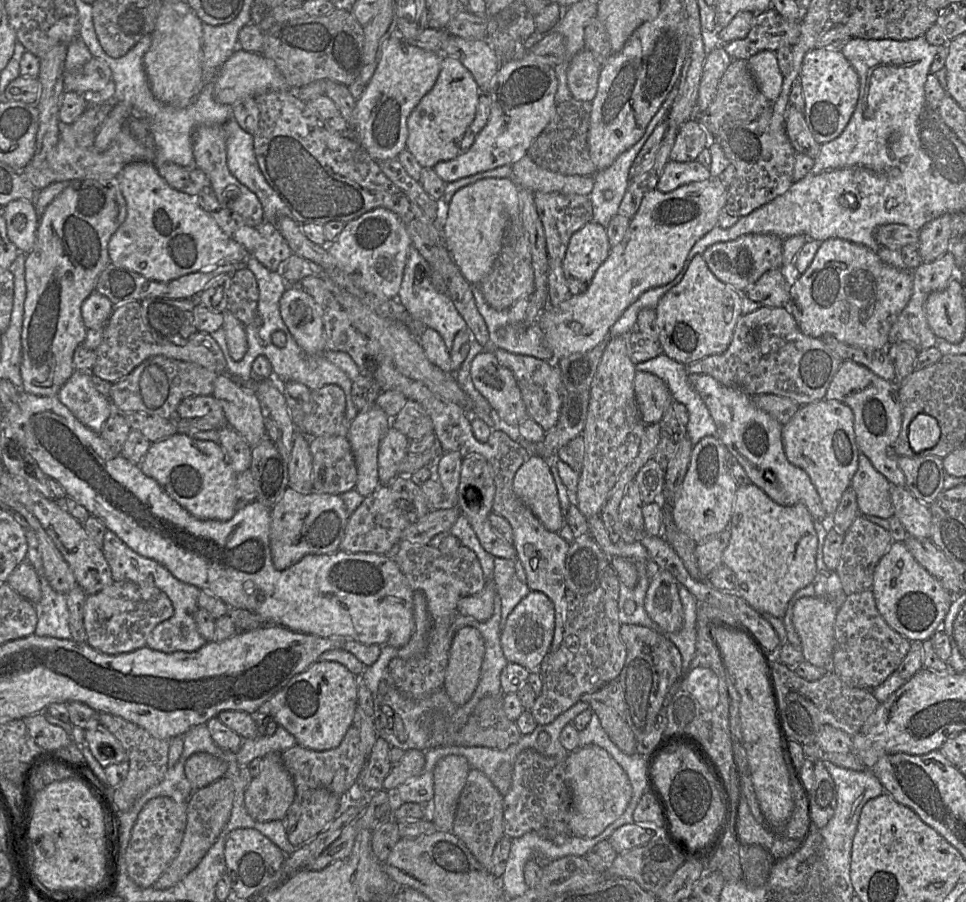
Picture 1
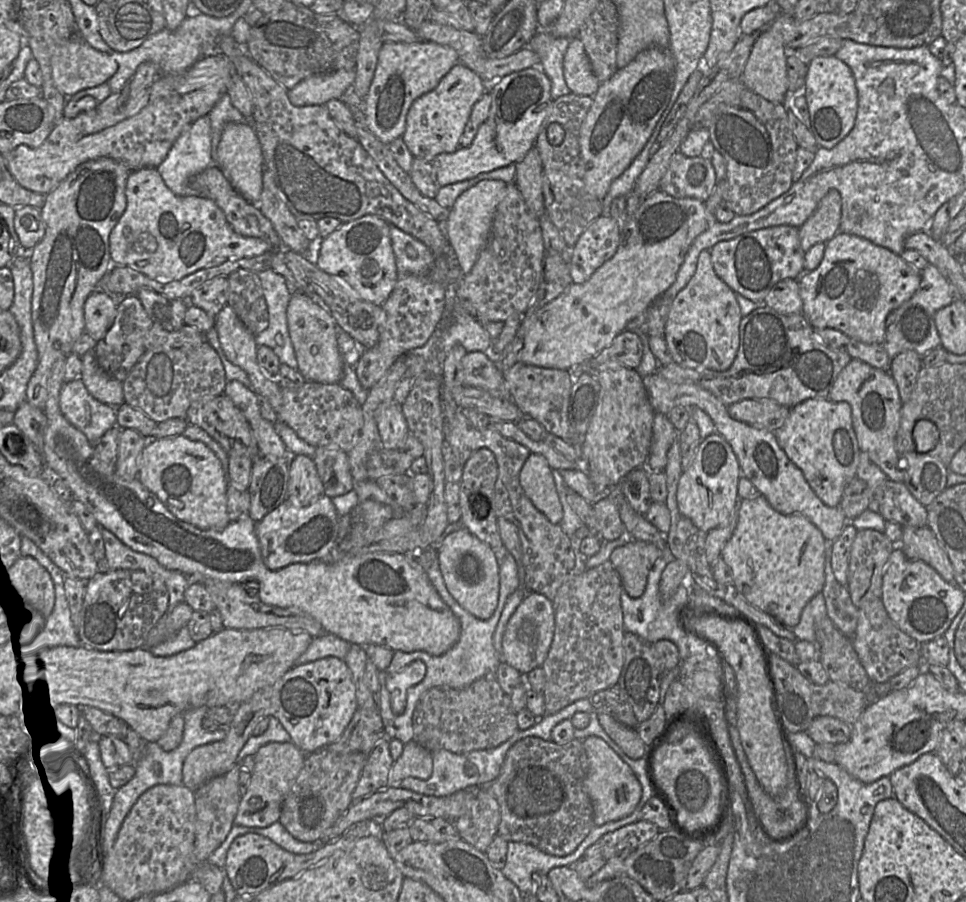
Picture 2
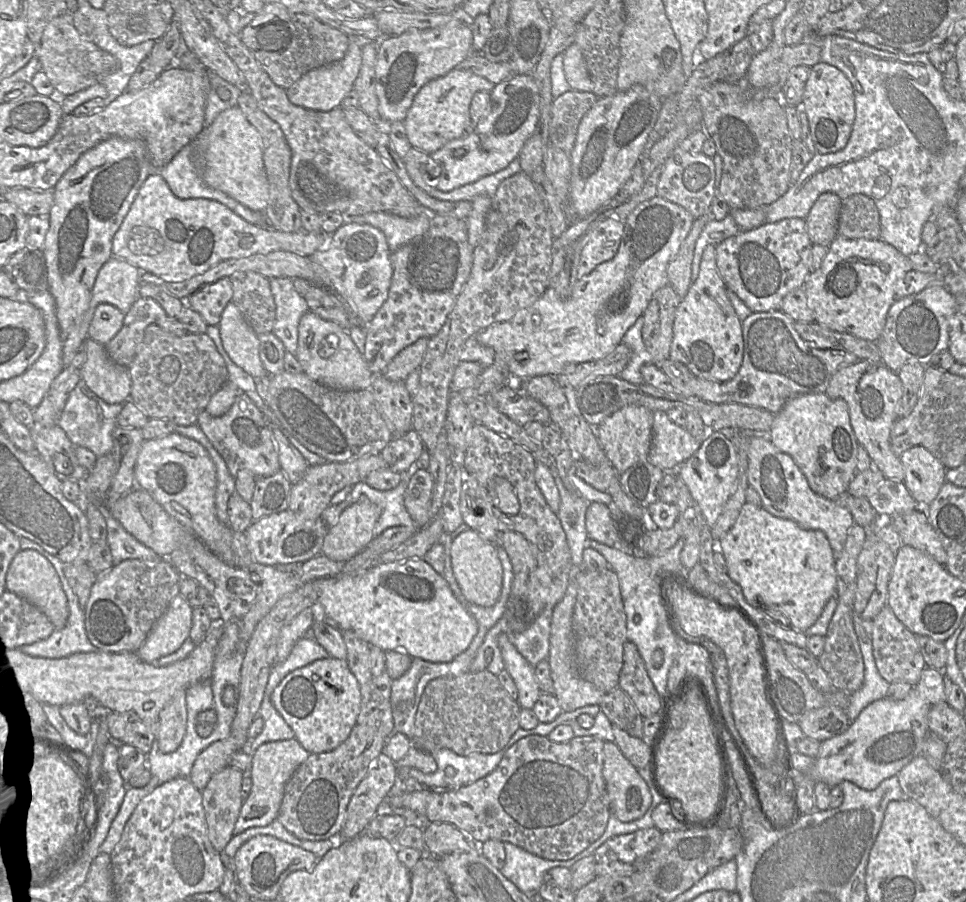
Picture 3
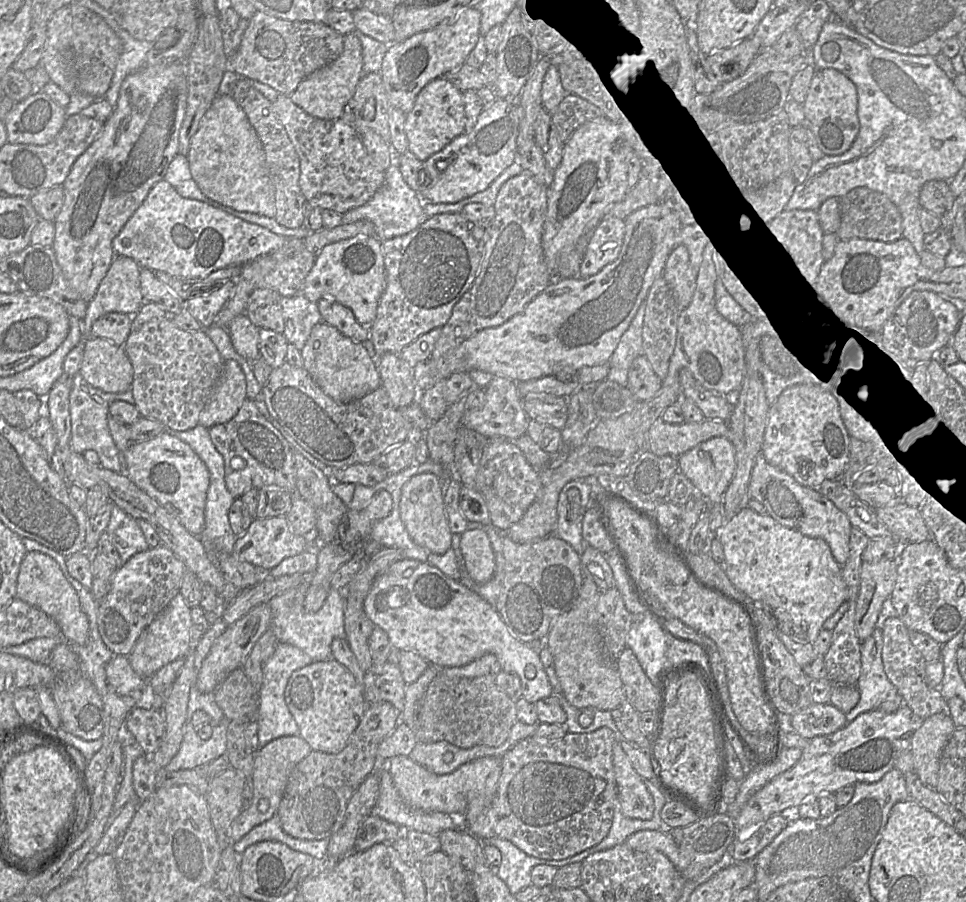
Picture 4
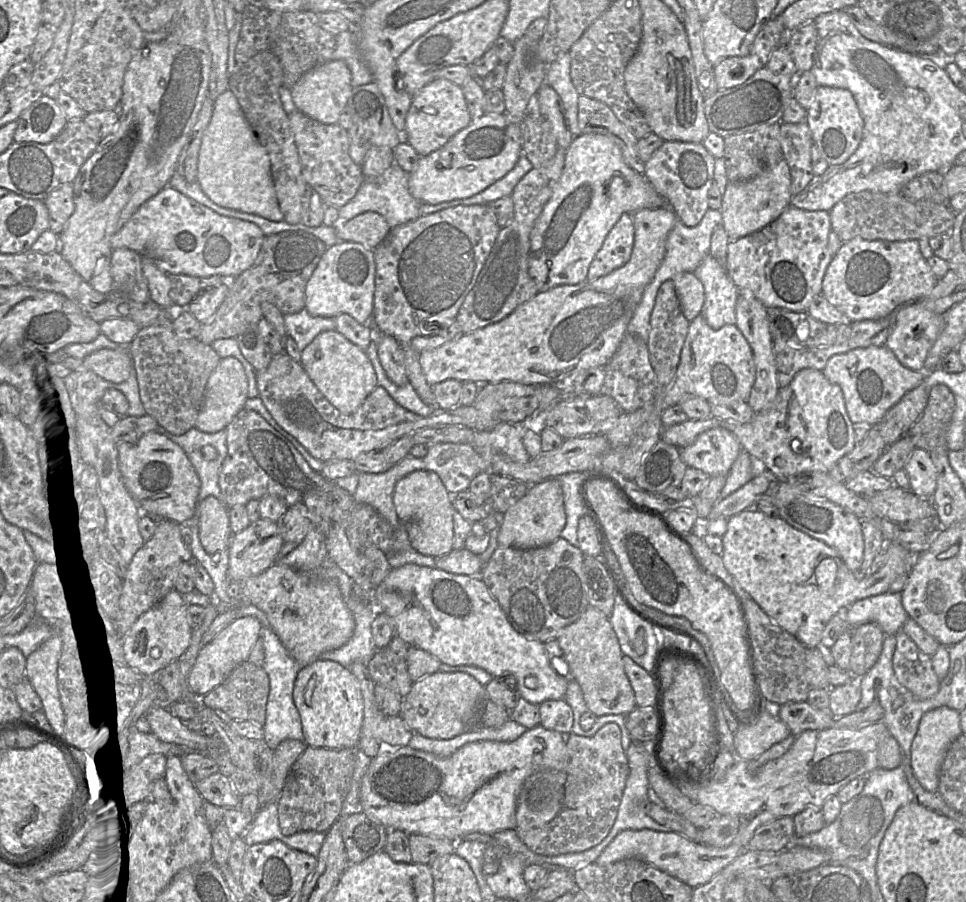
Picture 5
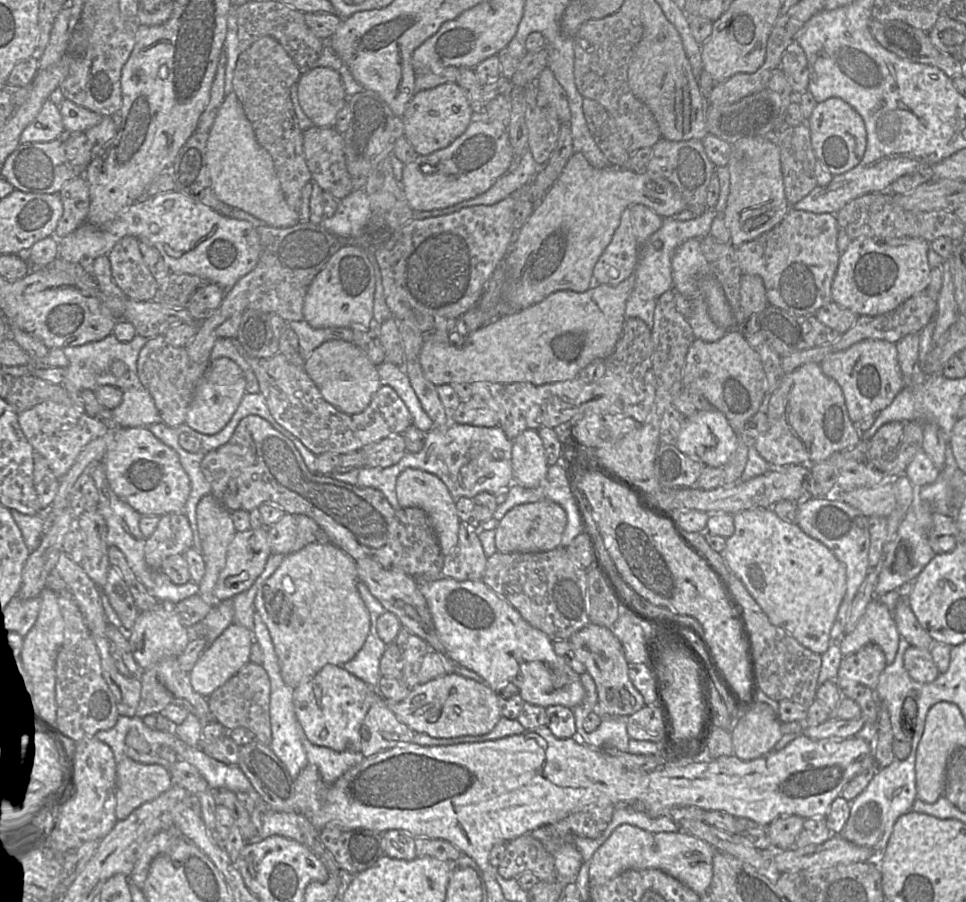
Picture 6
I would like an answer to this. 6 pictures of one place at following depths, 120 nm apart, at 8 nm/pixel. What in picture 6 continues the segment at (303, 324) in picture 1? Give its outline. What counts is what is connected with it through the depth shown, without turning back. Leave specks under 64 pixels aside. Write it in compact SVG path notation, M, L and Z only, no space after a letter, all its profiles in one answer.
M334 339L322 343L305 360L304 370L323 398L346 414L362 412L381 386L376 366L353 342L344 340Z

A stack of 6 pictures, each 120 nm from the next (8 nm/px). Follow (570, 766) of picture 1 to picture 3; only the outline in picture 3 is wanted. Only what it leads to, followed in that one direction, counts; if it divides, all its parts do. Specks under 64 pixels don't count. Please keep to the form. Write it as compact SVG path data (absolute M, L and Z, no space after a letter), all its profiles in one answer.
M604 742L603 778L609 799L610 815L613 814L621 822L637 820L649 809L652 796L647 784L637 769L623 756L615 742Z

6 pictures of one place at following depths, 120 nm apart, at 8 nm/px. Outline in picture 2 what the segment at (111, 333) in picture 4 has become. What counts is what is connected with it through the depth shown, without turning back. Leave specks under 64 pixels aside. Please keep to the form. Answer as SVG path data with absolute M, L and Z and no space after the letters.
M93 291L84 303L85 332L101 340L116 316L118 301L103 291Z

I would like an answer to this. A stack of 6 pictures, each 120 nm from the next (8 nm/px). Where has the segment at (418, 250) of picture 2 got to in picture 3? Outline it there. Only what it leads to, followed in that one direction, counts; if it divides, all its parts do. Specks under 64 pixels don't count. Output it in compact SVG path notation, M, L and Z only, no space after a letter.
M425 210L414 218L403 218L386 212L370 212L347 219L347 222L369 224L385 235L391 252L422 235L428 228L431 214Z

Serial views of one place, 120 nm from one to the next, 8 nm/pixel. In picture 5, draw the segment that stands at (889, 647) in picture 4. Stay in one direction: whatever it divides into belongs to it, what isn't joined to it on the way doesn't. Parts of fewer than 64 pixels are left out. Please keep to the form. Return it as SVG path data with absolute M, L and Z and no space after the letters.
M900 629L895 635L896 647L892 658L897 680L920 700L934 696L940 688L932 667L931 656L921 651Z

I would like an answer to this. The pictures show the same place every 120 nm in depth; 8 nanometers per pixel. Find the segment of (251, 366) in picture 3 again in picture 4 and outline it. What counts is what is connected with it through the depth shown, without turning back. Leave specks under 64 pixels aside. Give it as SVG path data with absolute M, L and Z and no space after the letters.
M246 314L236 316L227 327L232 344L236 352L250 363L260 356L259 328L257 328Z

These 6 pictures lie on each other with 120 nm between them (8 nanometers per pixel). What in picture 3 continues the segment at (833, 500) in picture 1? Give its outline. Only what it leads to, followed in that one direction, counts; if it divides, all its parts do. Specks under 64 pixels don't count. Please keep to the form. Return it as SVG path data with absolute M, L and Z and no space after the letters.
M826 393L791 398L774 415L768 438L779 451L794 460L811 490L829 500L838 500L857 472L859 443L850 425L848 405L843 399L831 399Z

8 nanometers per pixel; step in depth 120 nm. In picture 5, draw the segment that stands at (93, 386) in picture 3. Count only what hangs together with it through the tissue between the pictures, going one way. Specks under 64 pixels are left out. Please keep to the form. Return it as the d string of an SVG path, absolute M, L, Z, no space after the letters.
M107 348L92 352L82 361L73 357L64 357L61 364L70 371L83 366L100 378L116 384L126 381L133 367L132 359L127 350Z

